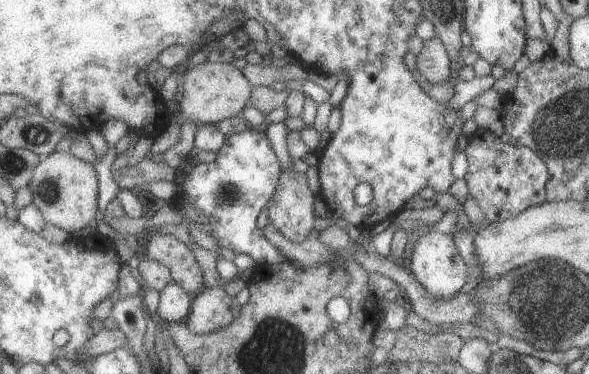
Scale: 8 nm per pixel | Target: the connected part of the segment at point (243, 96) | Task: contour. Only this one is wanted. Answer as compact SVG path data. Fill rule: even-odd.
M205 61L181 76L178 101L182 111L178 115L183 122L217 123L239 116L250 106L253 85L243 71L235 66L227 62Z

